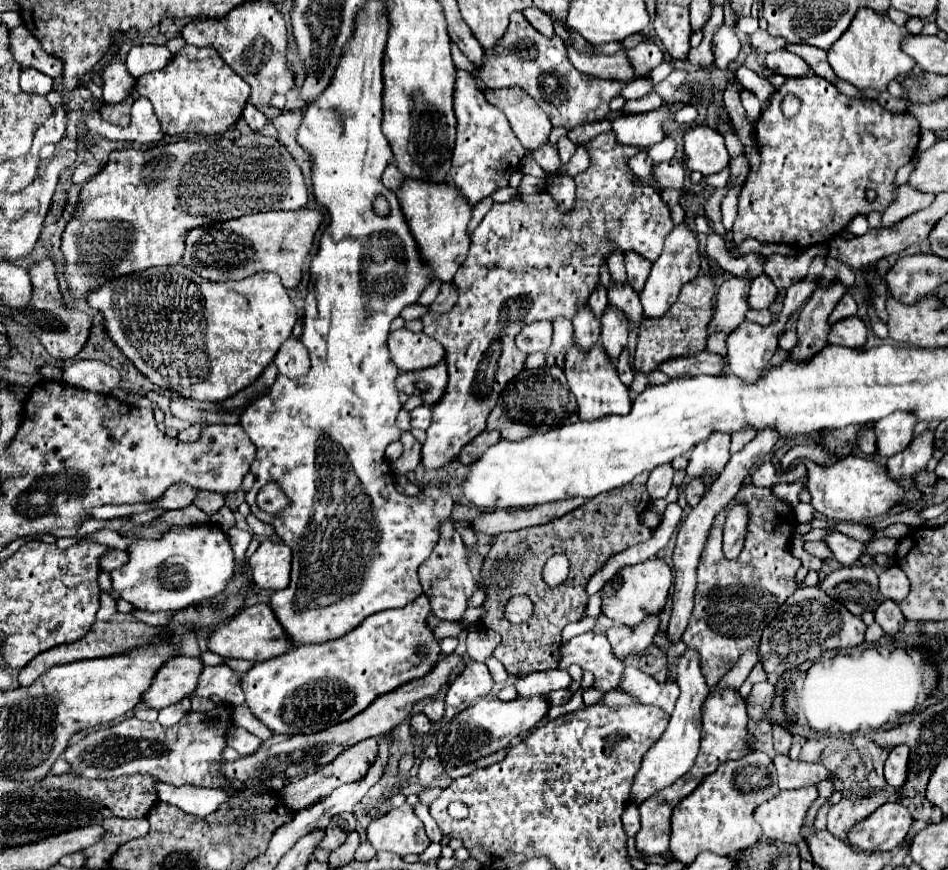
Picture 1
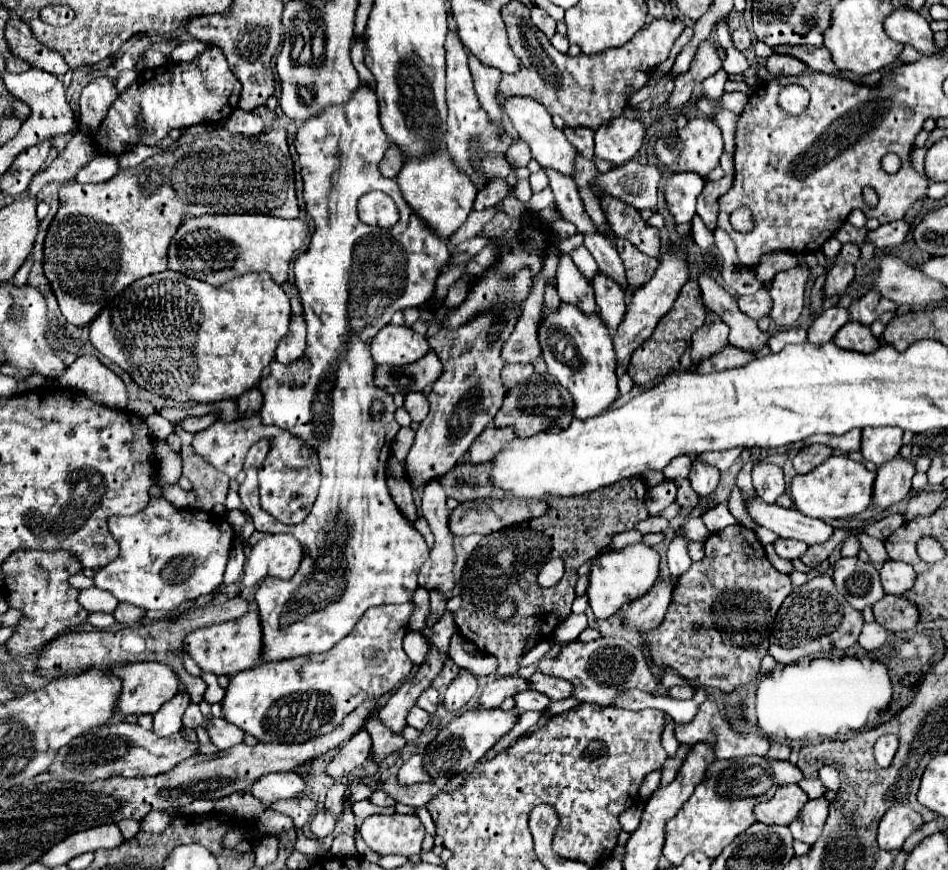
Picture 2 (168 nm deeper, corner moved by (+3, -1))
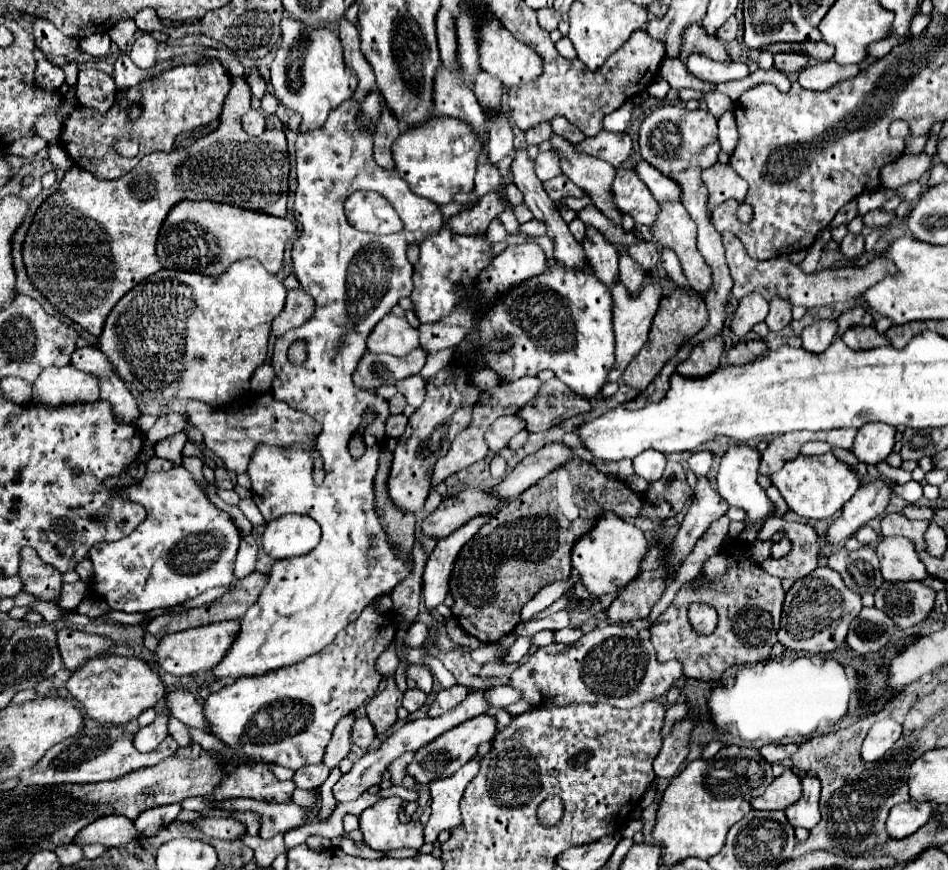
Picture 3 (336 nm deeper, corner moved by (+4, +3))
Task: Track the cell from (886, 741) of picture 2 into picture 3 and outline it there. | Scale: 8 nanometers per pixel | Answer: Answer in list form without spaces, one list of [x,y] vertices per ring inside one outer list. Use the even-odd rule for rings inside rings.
[[[885,718],[885,720],[877,722],[869,730],[869,734],[863,742],[863,750],[861,750],[863,760],[865,762],[875,762],[877,758],[881,758],[899,740],[901,730],[903,730],[903,726],[895,720],[891,720],[891,718]]]

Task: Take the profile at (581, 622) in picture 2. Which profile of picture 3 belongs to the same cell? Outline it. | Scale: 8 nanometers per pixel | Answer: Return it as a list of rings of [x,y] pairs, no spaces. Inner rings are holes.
[[[541,630],[541,632],[537,632],[533,638],[531,638],[531,648],[535,650],[535,648],[543,648],[543,646],[547,646],[547,644],[551,644],[553,642],[553,632],[551,630]]]

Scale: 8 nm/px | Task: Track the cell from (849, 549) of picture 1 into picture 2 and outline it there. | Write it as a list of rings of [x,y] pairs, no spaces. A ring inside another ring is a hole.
[[[762,498],[748,502],[746,508],[758,526],[770,528],[780,538],[802,540],[808,546],[826,544],[834,532],[834,526],[830,526],[824,520],[808,518],[794,508],[786,510],[786,508],[780,508],[778,504],[766,504],[762,502]]]

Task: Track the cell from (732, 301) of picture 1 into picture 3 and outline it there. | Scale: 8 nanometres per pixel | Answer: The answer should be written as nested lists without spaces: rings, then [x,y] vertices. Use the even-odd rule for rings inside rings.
[[[715,336],[697,346],[691,356],[677,366],[677,374],[683,378],[705,378],[711,370],[717,370],[723,354],[723,338]]]

